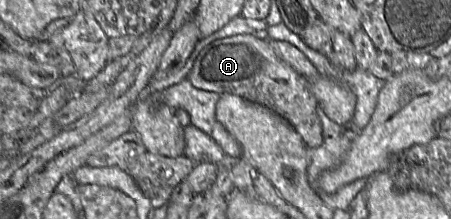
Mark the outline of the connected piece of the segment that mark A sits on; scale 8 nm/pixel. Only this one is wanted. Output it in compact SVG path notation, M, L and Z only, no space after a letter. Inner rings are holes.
M238 34L217 39L202 49L186 79L195 88L238 95L273 110L295 128L308 149L323 143L322 125L316 111L318 101L310 81L277 56L268 38Z

